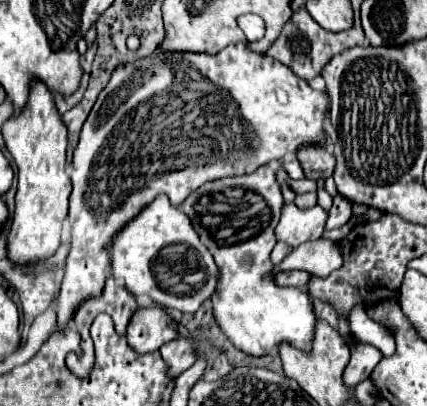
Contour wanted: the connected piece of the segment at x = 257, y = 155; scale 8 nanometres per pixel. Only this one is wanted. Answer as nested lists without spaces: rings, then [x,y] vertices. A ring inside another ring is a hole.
[[[231,44],[215,56],[207,52],[153,52],[143,60],[135,60],[135,64],[119,64],[91,108],[73,154],[73,192],[69,196],[73,242],[59,290],[57,330],[67,326],[83,300],[101,294],[109,276],[109,256],[103,248],[155,196],[167,194],[171,204],[179,206],[209,180],[243,176],[271,160],[297,152],[305,144],[323,144],[323,116],[327,110],[329,100],[323,92],[313,90],[285,64],[267,58],[267,54],[251,52],[247,44]]]

